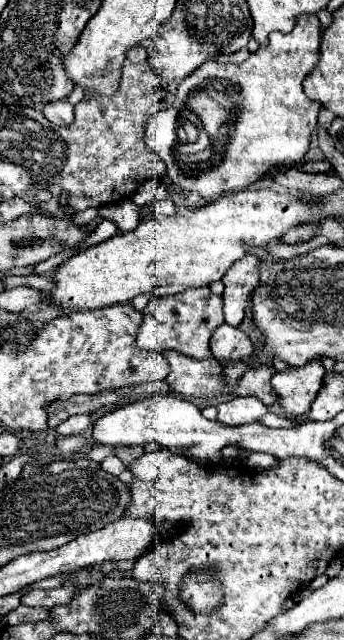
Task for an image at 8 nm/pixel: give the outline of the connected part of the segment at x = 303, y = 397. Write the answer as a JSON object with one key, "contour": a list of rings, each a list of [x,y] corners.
{"contour":[[[311,361],[305,367],[293,367],[271,377],[271,387],[279,395],[279,405],[287,417],[297,419],[305,415],[311,401],[323,385],[325,369],[319,361]]]}

